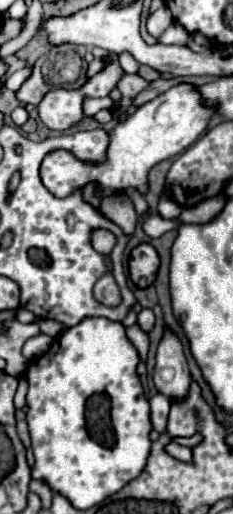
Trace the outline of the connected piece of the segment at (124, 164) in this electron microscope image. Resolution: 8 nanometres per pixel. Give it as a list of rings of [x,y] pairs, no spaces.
[[[177,85],[153,101],[141,105],[135,113],[131,113],[123,123],[117,123],[109,133],[109,147],[105,153],[105,161],[101,163],[87,163],[77,159],[67,149],[51,151],[39,169],[43,185],[55,197],[69,197],[75,191],[81,191],[87,183],[97,183],[95,195],[111,197],[129,187],[137,189],[141,195],[149,191],[149,169],[165,159],[171,159],[183,153],[189,145],[197,141],[197,137],[205,131],[213,111],[201,105],[203,99],[195,91],[193,85]]]

